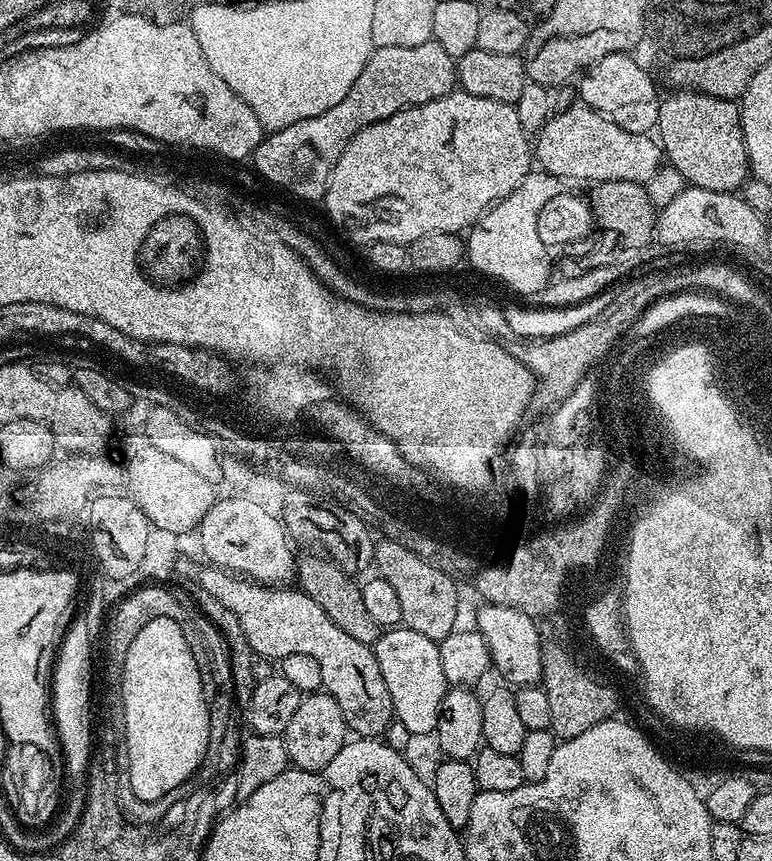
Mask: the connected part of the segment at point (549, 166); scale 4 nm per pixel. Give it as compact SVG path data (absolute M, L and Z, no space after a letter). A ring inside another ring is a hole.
M579 107L568 108L565 112L563 110L557 111L535 137L534 152L538 157L539 167L550 173L551 176L559 176L565 182L609 180L610 182L638 182L647 185L648 180L654 178L654 174L662 166L662 149L659 143L651 135L622 130L622 126L618 126L600 112L595 112L593 108Z

